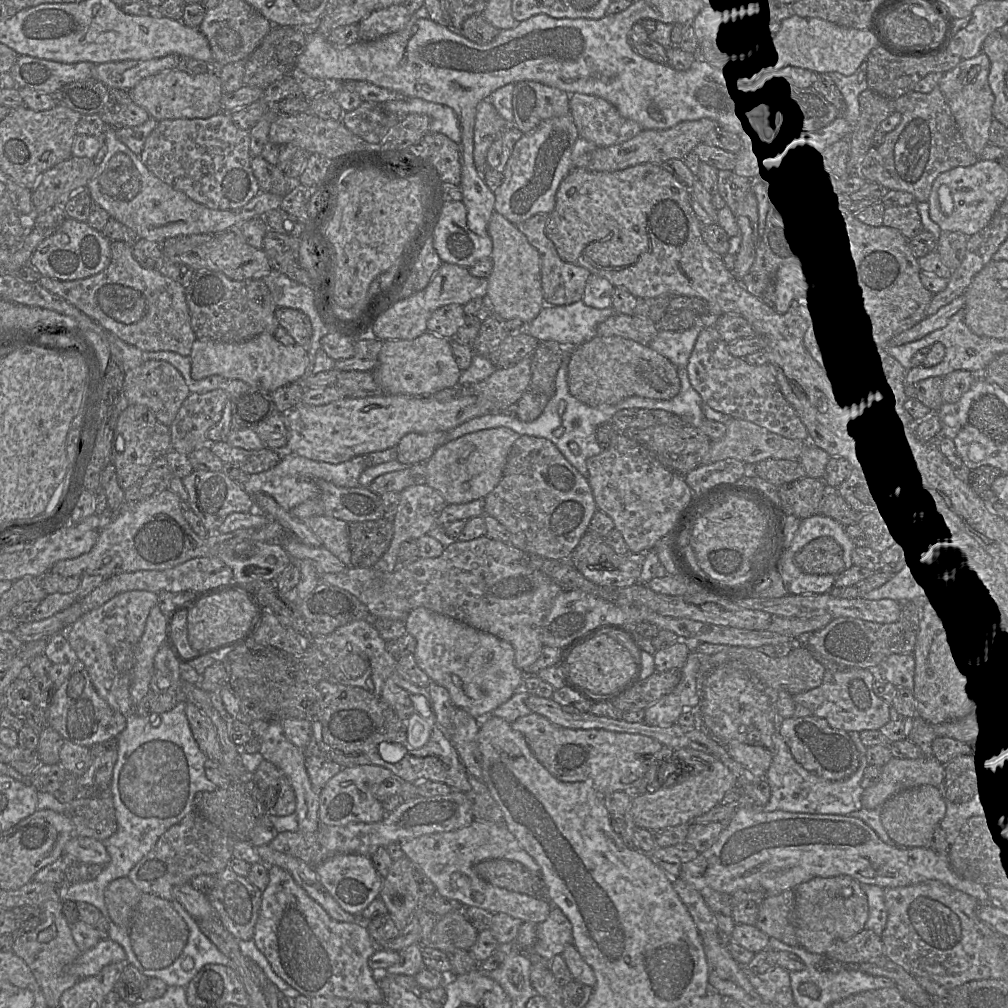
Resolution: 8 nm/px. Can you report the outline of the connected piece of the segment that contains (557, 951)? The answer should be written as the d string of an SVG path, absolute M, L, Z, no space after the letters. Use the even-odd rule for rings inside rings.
M552 907L548 918L537 925L537 940L526 953L533 953L545 961L562 955L566 947L574 945L572 924L558 907Z

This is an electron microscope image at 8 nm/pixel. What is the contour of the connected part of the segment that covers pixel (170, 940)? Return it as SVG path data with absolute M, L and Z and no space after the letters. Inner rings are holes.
M142 893L129 926L129 937L132 950L144 968L157 970L171 965L181 955L188 935L186 923L170 901Z

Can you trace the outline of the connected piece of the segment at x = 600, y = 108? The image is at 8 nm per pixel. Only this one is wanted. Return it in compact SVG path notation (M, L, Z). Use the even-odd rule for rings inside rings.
M574 93L570 96L570 112L579 138L601 147L625 142L638 135L643 128L624 118L609 101L595 95Z

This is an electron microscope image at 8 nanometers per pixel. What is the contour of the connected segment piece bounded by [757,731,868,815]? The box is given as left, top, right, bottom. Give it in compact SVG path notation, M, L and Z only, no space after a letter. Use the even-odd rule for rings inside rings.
M779 731L773 735L773 759L766 773L766 779L771 789L769 802L763 807L757 807L762 812L785 811L792 813L809 814L837 814L849 815L854 811L862 809L861 796L863 787L861 786L865 769L868 766L866 760L866 750L860 740L859 732L849 732L851 738L857 746L860 756L860 766L848 778L840 781L829 781L823 779L805 769L793 757L790 748L781 737Z

